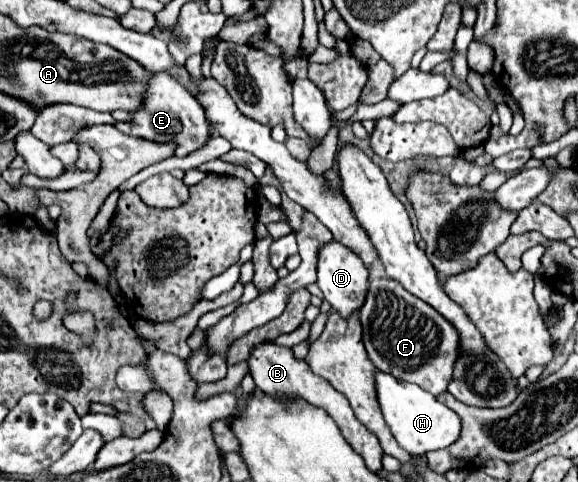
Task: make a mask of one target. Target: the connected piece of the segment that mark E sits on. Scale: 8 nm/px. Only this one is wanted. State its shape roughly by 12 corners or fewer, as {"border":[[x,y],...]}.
{"border":[[155,73],[127,135],[171,141],[185,157],[209,139],[203,107]]}

